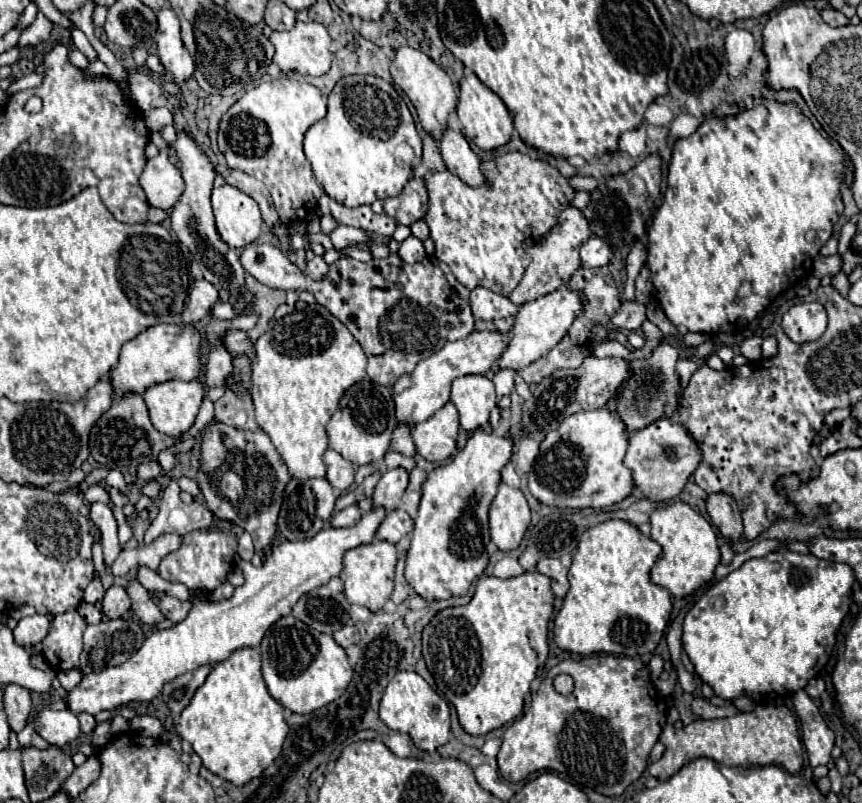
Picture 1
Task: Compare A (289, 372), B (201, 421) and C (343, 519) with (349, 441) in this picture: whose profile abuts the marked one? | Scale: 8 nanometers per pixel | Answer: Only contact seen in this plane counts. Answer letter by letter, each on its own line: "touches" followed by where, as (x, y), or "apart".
A: touches (336, 409)
B: apart
C: apart

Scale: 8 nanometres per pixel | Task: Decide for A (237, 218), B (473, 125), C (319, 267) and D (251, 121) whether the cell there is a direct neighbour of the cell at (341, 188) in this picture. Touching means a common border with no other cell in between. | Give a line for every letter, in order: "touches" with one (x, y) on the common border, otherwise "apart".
A: apart
B: apart
C: apart
D: touches (307, 157)

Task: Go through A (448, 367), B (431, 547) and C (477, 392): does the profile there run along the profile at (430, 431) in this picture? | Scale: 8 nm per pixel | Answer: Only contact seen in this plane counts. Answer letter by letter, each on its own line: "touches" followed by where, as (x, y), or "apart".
A: touches (431, 415)
B: touches (448, 460)
C: touches (457, 412)

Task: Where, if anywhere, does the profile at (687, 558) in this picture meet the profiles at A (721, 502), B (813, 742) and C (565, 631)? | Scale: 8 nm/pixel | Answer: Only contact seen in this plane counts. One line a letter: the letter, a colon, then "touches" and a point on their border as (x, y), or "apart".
A: touches (715, 528)
B: apart
C: touches (653, 566)

